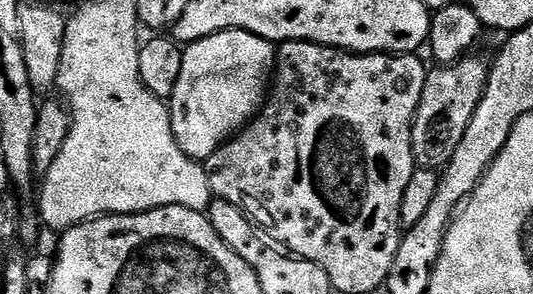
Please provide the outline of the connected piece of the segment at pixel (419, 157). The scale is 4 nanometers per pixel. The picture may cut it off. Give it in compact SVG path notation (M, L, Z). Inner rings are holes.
M471 53L456 63L435 66L427 74L424 93L412 125L412 149L418 167L441 169L452 153L456 153L456 145L460 145L460 137L464 137L464 129L468 129L468 121L472 121L472 113L476 113L476 105L480 105L484 97L490 76L490 63L476 56Z

